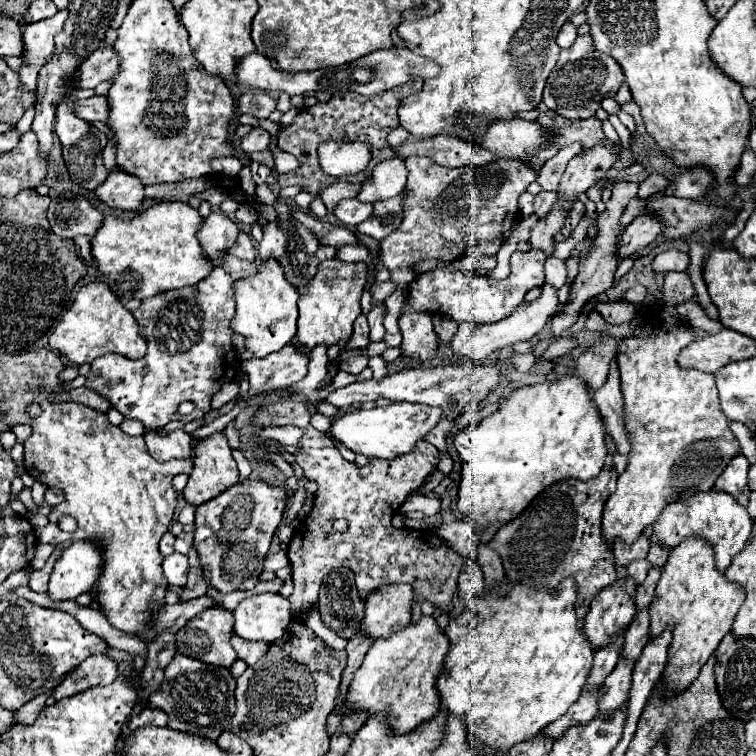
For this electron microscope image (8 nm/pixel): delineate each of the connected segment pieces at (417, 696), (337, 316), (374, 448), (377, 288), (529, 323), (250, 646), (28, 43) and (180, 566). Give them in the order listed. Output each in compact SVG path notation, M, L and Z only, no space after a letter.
M423 616L417 624L409 624L385 640L375 640L349 686L345 710L361 710L367 712L367 716L387 712L385 720L393 734L413 732L439 710L435 682L447 652L447 636L437 628L433 616Z
M325 260L319 264L317 276L313 278L313 284L309 286L309 292L299 298L299 320L297 320L297 340L307 346L309 350L325 344L333 346L341 340L349 340L353 332L353 322L361 314L361 294L365 284L367 268L363 262L357 264L345 264L341 260Z
M393 402L389 406L379 406L373 410L347 412L331 422L327 434L337 442L341 442L345 448L353 450L355 454L363 454L367 458L391 460L409 452L417 440L421 440L429 430L437 426L439 420L441 420L441 412L437 412L437 408L429 408L425 404Z
M375 282L373 286L371 286L371 300L373 300L373 304L383 304L385 300L387 300L387 296L389 294L393 294L395 292L395 286L393 286L393 282Z
M549 284L543 286L543 294L539 300L533 300L533 302L521 302L505 320L499 320L497 324L459 324L455 336L451 338L451 350L455 356L461 356L461 358L469 358L473 362L485 362L493 352L499 352L515 342L521 342L521 340L529 340L533 338L535 334L539 334L547 320L557 312L559 308L559 300L557 300L557 290L551 288Z
M233 634L233 638L231 638L231 646L235 648L237 656L239 656L247 666L257 664L257 660L269 650L269 644L261 644L261 642L253 644L253 642L249 642L249 640L241 640L237 634Z
M61 10L49 20L41 20L37 24L29 24L29 28L23 28L23 66L17 72L21 90L35 92L39 68L49 62L49 56L53 56L53 38L63 30L65 20L67 10Z
M177 552L169 554L165 560L163 560L163 574L165 578L169 580L171 586L179 586L183 588L185 582L187 582L187 572L189 572L189 564L187 564L187 556L181 556Z

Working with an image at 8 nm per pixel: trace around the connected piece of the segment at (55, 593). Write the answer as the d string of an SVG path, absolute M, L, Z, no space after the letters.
M91 540L73 542L63 550L61 558L55 562L47 596L55 602L75 600L79 594L95 586L101 574L101 548Z

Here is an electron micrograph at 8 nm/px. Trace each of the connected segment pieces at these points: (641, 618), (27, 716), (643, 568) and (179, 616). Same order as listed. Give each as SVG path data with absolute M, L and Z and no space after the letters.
M639 610L631 622L631 626L625 632L625 640L621 646L621 658L627 658L631 662L637 662L637 658L641 656L643 646L649 642L649 612Z
M51 692L33 698L29 704L25 704L25 706L19 708L17 712L13 712L13 724L25 724L25 726L31 726L31 724L35 722L35 718L39 716L39 712L43 710L47 696L51 696Z
M648 559L635 560L627 566L628 573L633 577L637 585L642 584L651 568L651 563Z
M207 594L189 602L177 602L173 606L165 606L161 608L161 616L157 616L157 632L165 630L177 632L179 628L183 628L183 624L187 624L187 620L191 620L193 616L211 606L217 606L217 602Z

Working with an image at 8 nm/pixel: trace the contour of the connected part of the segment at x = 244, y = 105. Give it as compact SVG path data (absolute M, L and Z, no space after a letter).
M251 90L245 92L239 98L239 112L251 114L255 118L267 118L275 110L275 98L263 90Z

